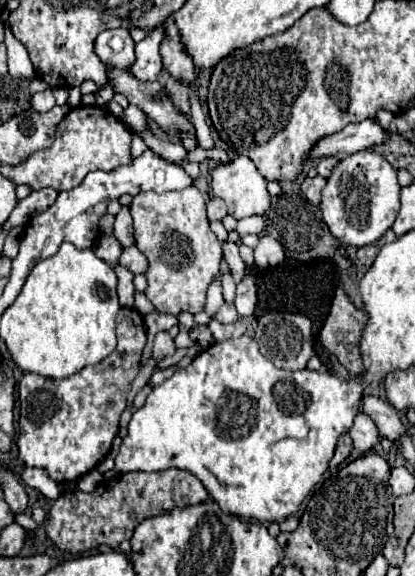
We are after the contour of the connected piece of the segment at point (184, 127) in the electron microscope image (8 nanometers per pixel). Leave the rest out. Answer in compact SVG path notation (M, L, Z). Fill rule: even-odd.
M115 68L109 70L109 78L111 78L113 84L115 84L115 92L125 94L127 100L129 100L131 104L135 104L137 108L141 108L141 110L145 112L145 116L147 116L149 120L153 120L161 130L165 130L167 134L179 138L181 144L183 144L187 150L197 148L197 136L195 136L195 128L193 128L189 116L187 116L187 114L181 114L181 112L175 108L169 92L165 90L163 84L159 84L159 82L141 82L141 80L137 80L133 74L121 72L121 70L115 70Z

